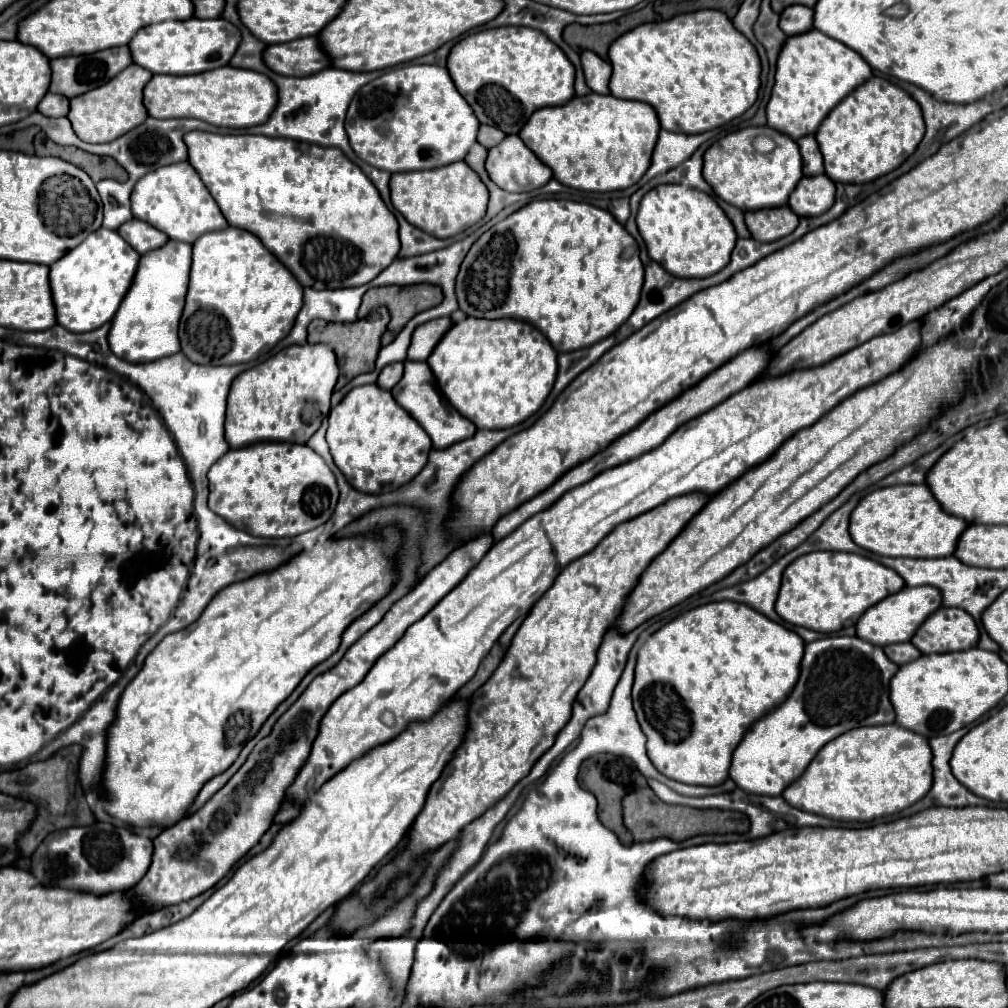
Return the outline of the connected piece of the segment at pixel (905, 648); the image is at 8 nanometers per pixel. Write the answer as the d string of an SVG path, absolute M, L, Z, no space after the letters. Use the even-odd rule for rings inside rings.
M896 643L896 645L886 645L884 653L890 657L890 661L894 661L896 665L904 665L910 663L914 659L918 659L922 653L912 645L912 643Z

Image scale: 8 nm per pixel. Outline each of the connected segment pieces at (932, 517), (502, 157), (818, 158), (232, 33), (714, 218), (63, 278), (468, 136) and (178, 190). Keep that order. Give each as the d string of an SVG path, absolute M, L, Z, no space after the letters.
M892 485L866 495L850 517L850 535L862 549L886 557L948 557L968 523L946 513L928 485Z
M508 135L502 145L488 151L486 171L496 185L512 193L540 187L552 179L550 169L522 145L518 135Z
M814 135L810 137L802 137L802 141L796 141L800 147L800 155L802 155L802 171L806 177L812 175L822 175L824 167L822 167L822 153L818 149L818 143L814 139Z
M186 19L186 21L164 21L138 31L130 41L130 51L134 53L134 63L142 65L152 73L168 75L194 75L210 69L218 69L230 63L238 51L242 33L236 25L226 19Z
M658 185L648 191L636 215L648 255L674 277L710 277L724 269L736 245L736 231L720 205L686 185Z
M100 227L90 237L86 237L82 245L66 253L62 261L50 267L50 287L58 323L74 333L84 333L112 321L116 309L132 285L138 261L140 255L130 249L130 245L126 245L126 241L122 241L122 237L112 229Z
M404 65L364 85L346 115L346 133L354 153L368 165L388 171L422 171L462 161L476 143L480 121L458 93L448 69Z
M188 161L160 167L142 177L132 193L132 209L136 219L162 229L172 241L194 243L204 233L228 227L214 197L208 193L196 169Z

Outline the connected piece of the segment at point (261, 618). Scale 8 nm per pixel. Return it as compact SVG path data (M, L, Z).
M386 527L376 537L356 537L356 539L340 539L340 541L326 539L326 541L318 543L314 549L302 551L290 563L278 567L276 571L262 573L258 577L250 577L250 579L240 581L236 585L228 585L226 589L222 589L218 593L218 597L214 597L214 601L210 601L210 605L204 609L202 617L198 621L194 621L194 625L188 625L184 631L166 635L156 645L156 649L146 657L140 673L126 685L124 693L120 695L120 701L116 707L116 719L112 721L112 725L106 731L106 759L104 759L104 767L102 767L102 775L100 775L100 791L92 791L88 795L88 803L100 803L100 807L108 815L124 821L130 827L154 827L156 825L158 829L168 829L168 827L176 825L178 821L182 821L184 817L188 817L188 809L196 801L204 783L210 781L212 777L224 773L238 759L244 743L258 733L262 723L296 689L296 685L302 681L302 677L312 667L326 661L338 649L340 635L344 633L344 629L390 591L390 587L396 579L392 559L394 559L398 545L400 545L400 533L394 527Z

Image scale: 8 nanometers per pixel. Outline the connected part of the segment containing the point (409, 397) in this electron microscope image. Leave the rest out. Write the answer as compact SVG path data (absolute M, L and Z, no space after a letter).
M406 361L404 363L404 375L402 381L398 381L398 385L392 389L392 395L396 399L396 403L400 407L404 407L422 427L424 431L430 435L432 439L432 447L434 449L446 449L458 441L470 439L476 433L476 427L472 421L468 421L466 417L462 417L448 401L444 395L438 393L436 385L434 385L434 375L430 371L430 367L422 361Z

